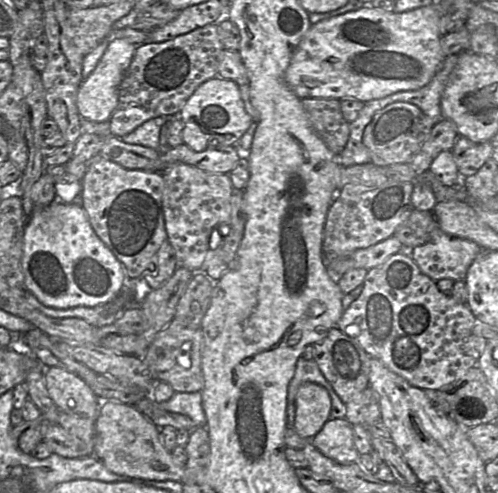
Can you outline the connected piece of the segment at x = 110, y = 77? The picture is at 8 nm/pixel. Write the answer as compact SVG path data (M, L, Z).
M126 38L112 40L98 65L80 85L77 107L81 117L94 122L110 120L119 100L119 87L125 72L129 68L136 51L136 46Z

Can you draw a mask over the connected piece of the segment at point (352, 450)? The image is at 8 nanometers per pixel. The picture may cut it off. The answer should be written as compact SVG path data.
M331 418L310 440L326 457L340 463L358 462L360 454L354 446L352 425L345 418Z

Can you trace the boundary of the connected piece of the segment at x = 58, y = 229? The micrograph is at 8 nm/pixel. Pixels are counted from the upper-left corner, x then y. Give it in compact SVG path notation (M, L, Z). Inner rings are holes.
M60 200L35 210L27 219L21 267L27 290L44 305L58 309L95 307L111 302L121 293L126 280L121 263L94 232L83 207Z

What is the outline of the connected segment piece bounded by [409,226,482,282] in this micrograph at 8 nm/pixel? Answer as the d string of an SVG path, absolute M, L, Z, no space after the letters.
M438 226L422 245L409 250L419 269L433 281L464 280L482 248L474 241L451 236Z

